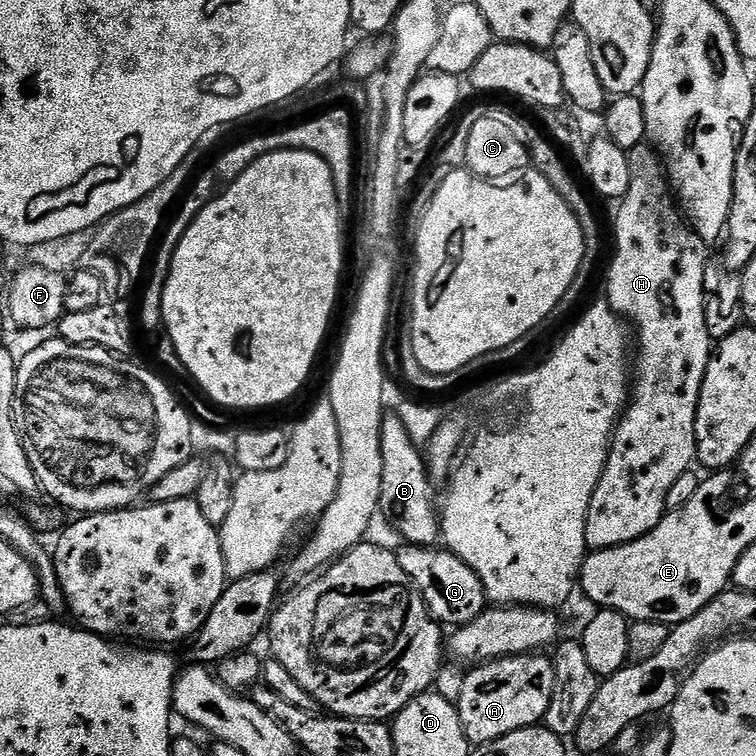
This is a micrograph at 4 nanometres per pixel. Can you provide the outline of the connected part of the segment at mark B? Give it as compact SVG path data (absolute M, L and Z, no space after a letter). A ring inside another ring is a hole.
M399 414L385 415L380 441L382 442L382 490L379 511L392 523L392 528L401 536L401 541L416 544L420 548L439 545L442 540L441 517L438 515L438 500L432 497L434 481L428 470L425 453L412 439Z

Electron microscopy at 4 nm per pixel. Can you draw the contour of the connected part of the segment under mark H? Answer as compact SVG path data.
M643 142L631 148L628 161L630 190L617 207L620 209L616 212L616 253L608 268L606 300L634 329L634 379L630 384L630 403L612 434L608 461L594 490L586 518L586 542L592 550L634 542L642 534L654 530L668 511L666 494L670 494L670 486L674 486L674 481L682 478L696 460L696 411L702 382L706 380L706 370L714 351L714 341L707 333L704 313L704 255L709 245L692 229L678 207L664 161L651 143Z

